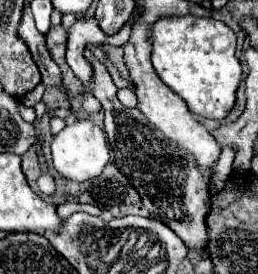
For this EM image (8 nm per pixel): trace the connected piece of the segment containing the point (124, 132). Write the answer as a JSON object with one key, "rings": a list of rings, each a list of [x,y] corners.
{"rings":[[[89,49],[85,51],[85,57],[93,67],[91,93],[101,101],[105,109],[105,133],[115,159],[113,163],[139,191],[143,205],[151,213],[151,217],[169,225],[185,241],[185,245],[197,253],[197,249],[207,243],[205,217],[211,209],[207,175],[197,167],[195,157],[191,157],[187,149],[181,149],[173,141],[165,139],[165,135],[157,127],[153,127],[139,113],[139,109],[121,107],[119,99],[115,97],[117,87],[113,85],[105,65],[97,61]]]}

